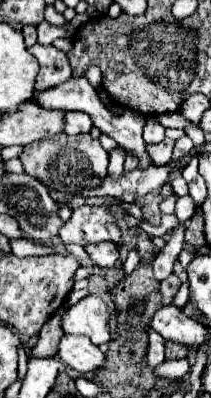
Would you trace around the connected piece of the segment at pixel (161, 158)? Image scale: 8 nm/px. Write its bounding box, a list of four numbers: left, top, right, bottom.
[147,138,175,166]

